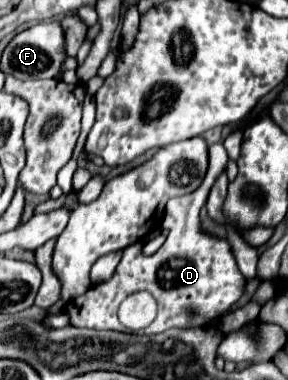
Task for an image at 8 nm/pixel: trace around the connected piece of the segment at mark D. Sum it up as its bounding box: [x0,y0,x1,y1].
[68,144,244,334]

